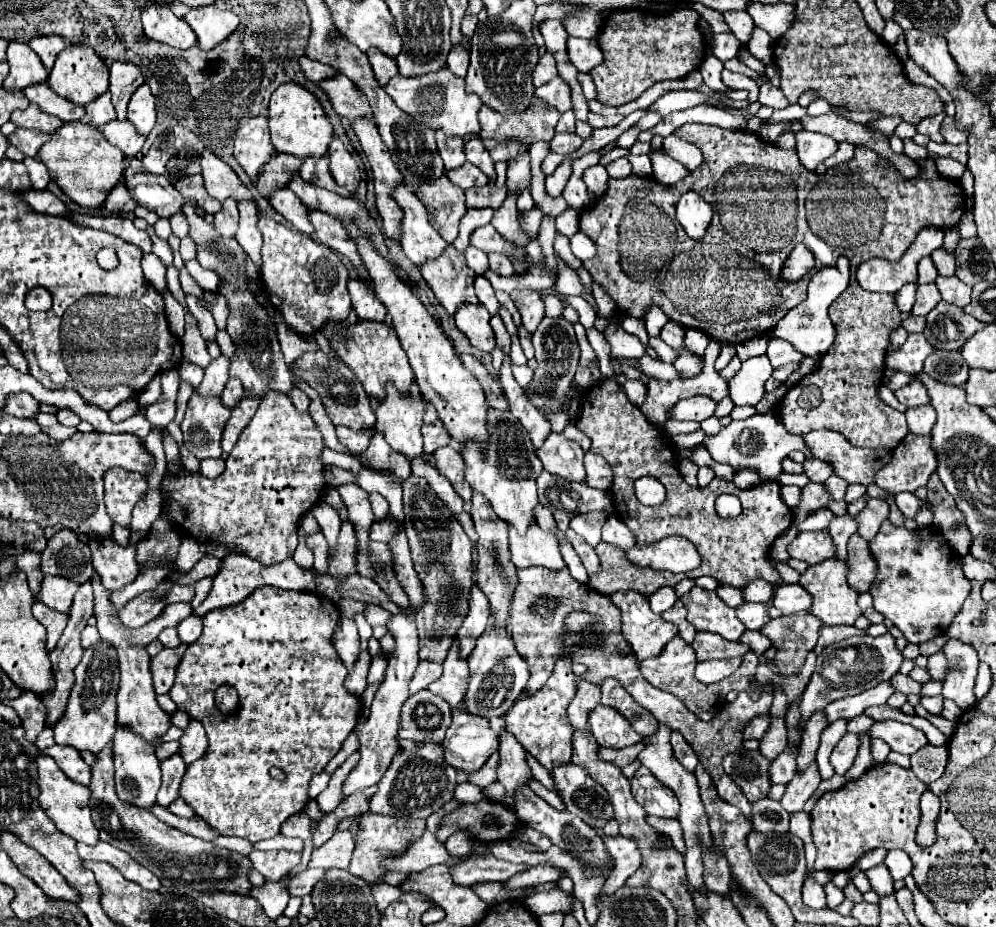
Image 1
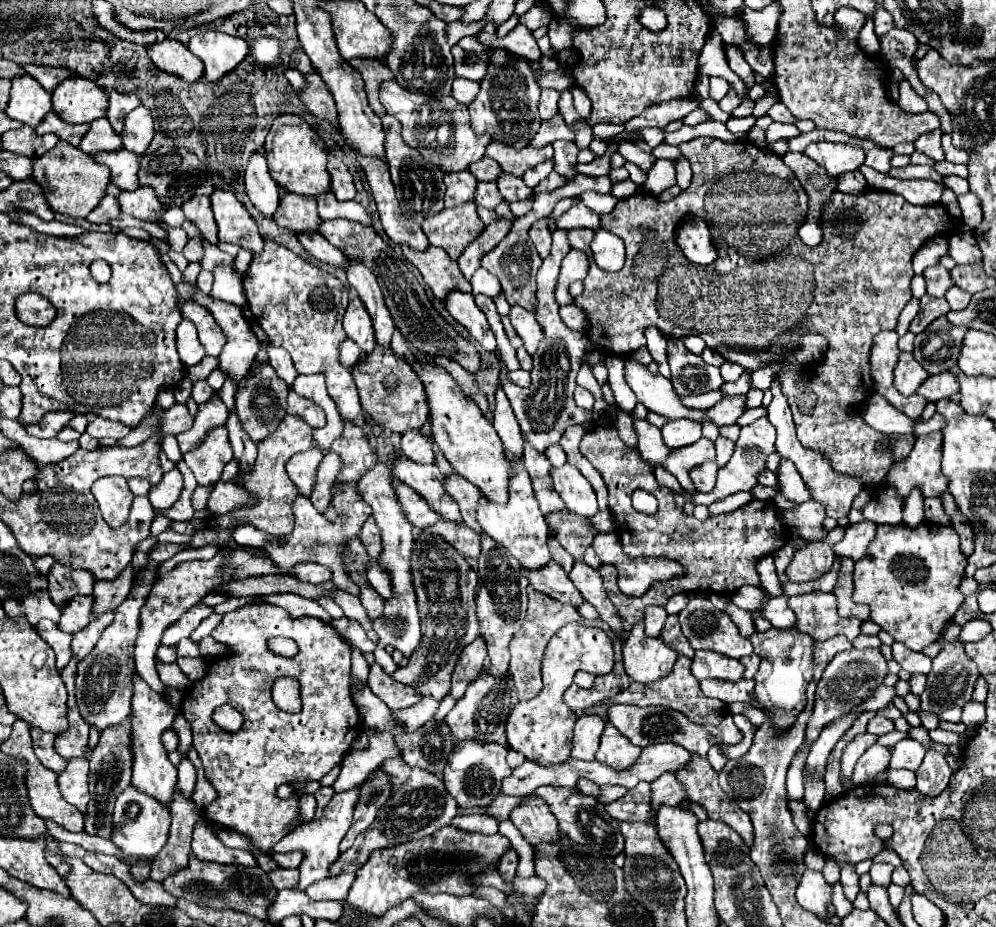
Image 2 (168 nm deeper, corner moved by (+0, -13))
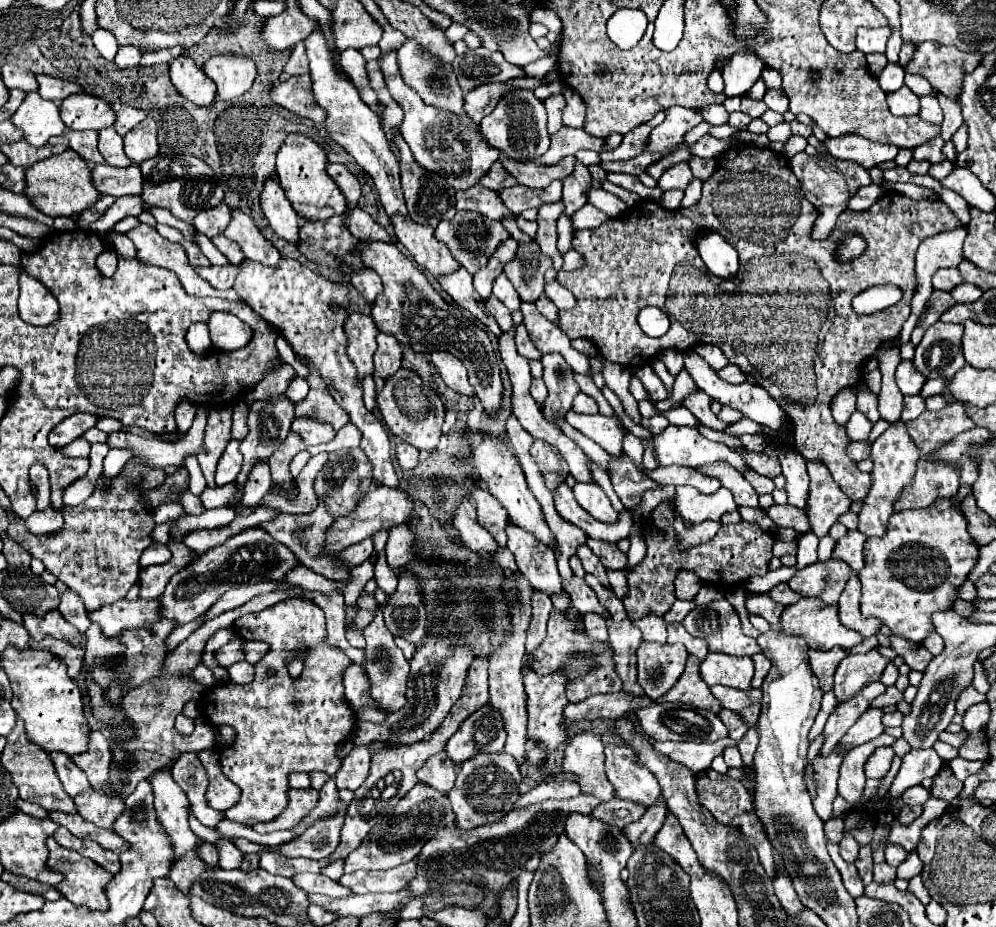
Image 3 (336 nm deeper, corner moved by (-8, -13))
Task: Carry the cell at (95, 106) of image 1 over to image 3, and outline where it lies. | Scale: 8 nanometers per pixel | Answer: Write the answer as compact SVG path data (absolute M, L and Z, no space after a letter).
M113 126L99 130L99 152L111 166L129 166L131 160L123 152L123 140Z

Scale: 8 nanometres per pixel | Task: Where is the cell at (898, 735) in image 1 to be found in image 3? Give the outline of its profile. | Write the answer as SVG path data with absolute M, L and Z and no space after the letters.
M933 748L911 750L909 754L903 756L901 768L889 788L889 796L899 798L909 786L921 784L923 778L933 778L941 766L943 766L943 760L937 756Z

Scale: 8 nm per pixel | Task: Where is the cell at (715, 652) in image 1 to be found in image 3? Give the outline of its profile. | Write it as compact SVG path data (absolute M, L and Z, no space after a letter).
M709 652L699 668L701 668L701 678L709 686L721 684L721 686L731 686L739 690L745 690L751 686L751 678L753 678L751 658L737 658L737 656Z

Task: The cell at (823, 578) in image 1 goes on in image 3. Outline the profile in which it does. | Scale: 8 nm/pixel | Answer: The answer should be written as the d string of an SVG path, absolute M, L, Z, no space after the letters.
M801 598L797 604L787 606L787 610L781 614L781 624L789 634L805 638L811 648L821 648L821 650L829 650L833 646L853 648L863 642L863 636L857 630L851 630L841 624L837 614L837 604L827 604L821 598Z

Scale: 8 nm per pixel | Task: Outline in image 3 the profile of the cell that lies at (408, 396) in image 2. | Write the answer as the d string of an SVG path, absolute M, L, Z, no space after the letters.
M399 368L391 378L385 380L383 388L377 390L377 408L387 424L387 428L407 444L413 444L419 450L435 450L441 438L441 424L445 418L443 402L437 396L433 384L427 382L427 388L421 388L423 380L417 372L409 368Z

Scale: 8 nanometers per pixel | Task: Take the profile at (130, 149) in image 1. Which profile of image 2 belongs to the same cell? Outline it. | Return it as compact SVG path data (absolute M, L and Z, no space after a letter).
M127 150L101 152L101 154L95 154L93 160L109 168L111 184L115 184L119 190L135 190L139 186L139 180L137 180L139 162L133 152L127 152Z

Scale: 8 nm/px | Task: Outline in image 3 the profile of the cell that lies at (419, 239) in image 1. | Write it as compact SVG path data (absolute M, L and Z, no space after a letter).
M315 30L305 40L305 46L307 46L307 56L309 56L309 66L311 66L315 100L319 106L323 106L327 110L325 126L327 126L329 136L339 146L343 146L357 160L357 164L373 178L385 212L389 216L393 216L393 214L407 216L403 190L401 190L401 182L399 182L399 160L385 138L385 132L381 128L381 118L377 114L373 114L373 110L369 110L369 106L365 102L361 102L357 88L347 78L343 78L341 74L335 72L325 38L321 38L319 30Z

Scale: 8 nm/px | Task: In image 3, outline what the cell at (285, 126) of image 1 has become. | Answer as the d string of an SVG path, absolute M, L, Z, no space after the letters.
M289 134L277 152L277 178L295 212L307 220L327 220L347 210L345 196L327 174L325 150L305 134Z

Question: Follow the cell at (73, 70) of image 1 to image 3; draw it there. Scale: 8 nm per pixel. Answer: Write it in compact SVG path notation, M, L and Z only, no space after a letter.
M77 92L63 100L61 120L73 130L101 130L115 122L115 112L109 102L87 92Z

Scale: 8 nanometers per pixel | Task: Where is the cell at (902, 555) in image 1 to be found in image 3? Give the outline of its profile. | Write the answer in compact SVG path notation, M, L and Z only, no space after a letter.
M949 498L937 500L933 506L921 510L901 510L889 520L889 530L885 536L869 538L869 542L865 542L865 566L859 570L861 614L879 618L899 638L923 642L935 632L931 616L953 608L953 602L959 598L959 588L977 564L977 558L979 548L967 532L967 520Z

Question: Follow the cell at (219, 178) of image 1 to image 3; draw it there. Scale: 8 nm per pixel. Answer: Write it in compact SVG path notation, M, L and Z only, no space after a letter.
M233 210L233 218L225 230L225 236L237 242L249 260L259 260L263 264L275 266L277 260L281 258L277 248L255 226L253 218L249 218L241 210Z

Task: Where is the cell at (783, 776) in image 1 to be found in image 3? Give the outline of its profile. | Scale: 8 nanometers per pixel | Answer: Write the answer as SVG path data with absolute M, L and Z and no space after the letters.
M877 648L865 654L845 656L835 672L833 692L835 692L837 702L855 698L869 682L879 680L887 664L889 664L889 658L881 656Z

